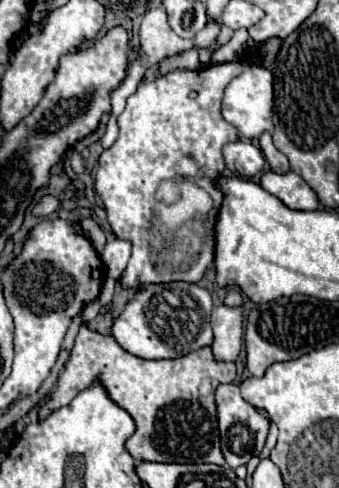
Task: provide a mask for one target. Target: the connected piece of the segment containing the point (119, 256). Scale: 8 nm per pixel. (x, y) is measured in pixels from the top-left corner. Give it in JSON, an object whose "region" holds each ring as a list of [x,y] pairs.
{"region":[[[111,240],[107,244],[107,250],[101,252],[101,258],[107,266],[107,270],[125,270],[127,260],[129,260],[129,242],[121,242],[121,240]]]}

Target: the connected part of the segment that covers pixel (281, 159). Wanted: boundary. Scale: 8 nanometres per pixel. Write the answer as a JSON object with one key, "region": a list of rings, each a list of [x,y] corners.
{"region":[[[265,132],[259,136],[259,144],[261,144],[261,150],[265,154],[265,160],[269,162],[269,168],[277,174],[285,174],[289,172],[289,160],[285,158],[285,154],[281,154],[275,146],[273,146],[273,140],[271,140],[271,134]]]}

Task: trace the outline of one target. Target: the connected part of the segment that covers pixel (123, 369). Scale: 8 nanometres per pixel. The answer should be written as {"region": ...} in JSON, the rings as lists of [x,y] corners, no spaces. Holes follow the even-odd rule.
{"region":[[[81,326],[65,372],[59,378],[49,402],[41,406],[39,416],[45,418],[53,410],[69,404],[75,394],[89,388],[93,380],[101,380],[111,400],[133,416],[137,430],[129,438],[127,450],[137,462],[225,464],[217,428],[215,388],[223,382],[235,380],[235,364],[215,360],[209,346],[199,348],[183,358],[145,360],[125,352],[113,336],[101,336],[87,326]],[[167,406],[177,406],[177,418],[173,418],[173,422],[165,422],[163,418]]]}

